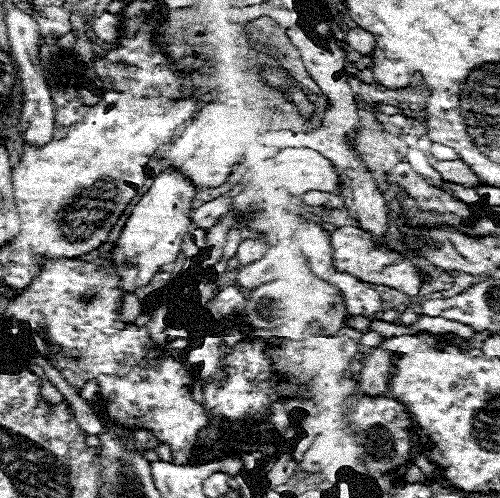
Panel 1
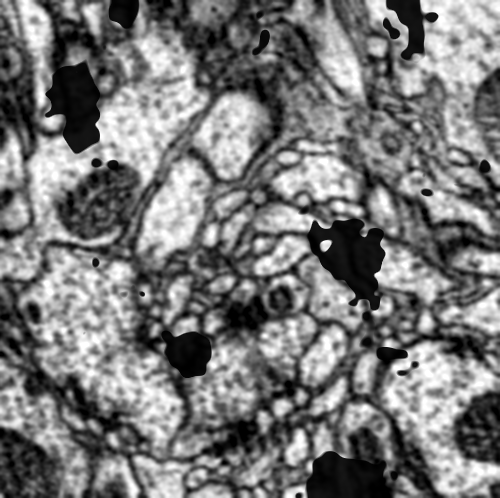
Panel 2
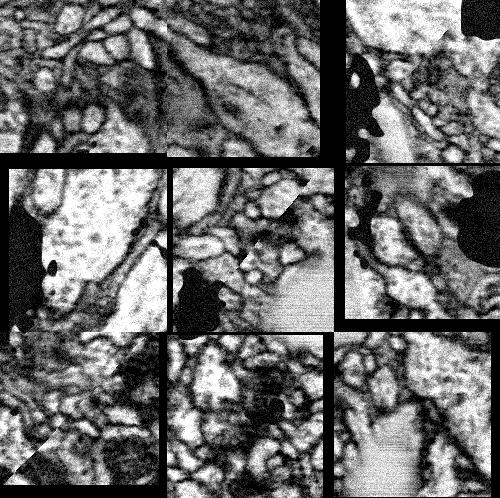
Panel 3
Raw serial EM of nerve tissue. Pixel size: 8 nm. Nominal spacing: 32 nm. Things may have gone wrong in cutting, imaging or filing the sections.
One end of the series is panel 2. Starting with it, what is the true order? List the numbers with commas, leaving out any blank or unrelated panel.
2, 1, 3

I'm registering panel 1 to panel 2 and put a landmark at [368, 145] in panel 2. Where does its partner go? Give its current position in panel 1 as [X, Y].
[351, 139]

